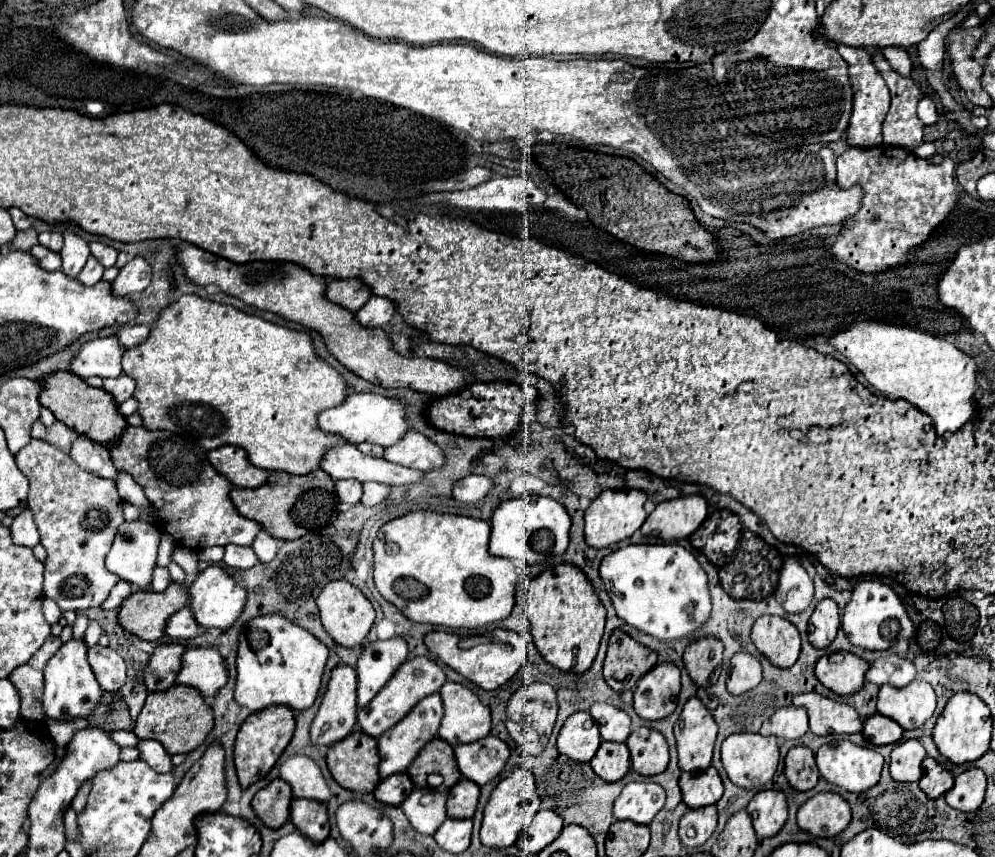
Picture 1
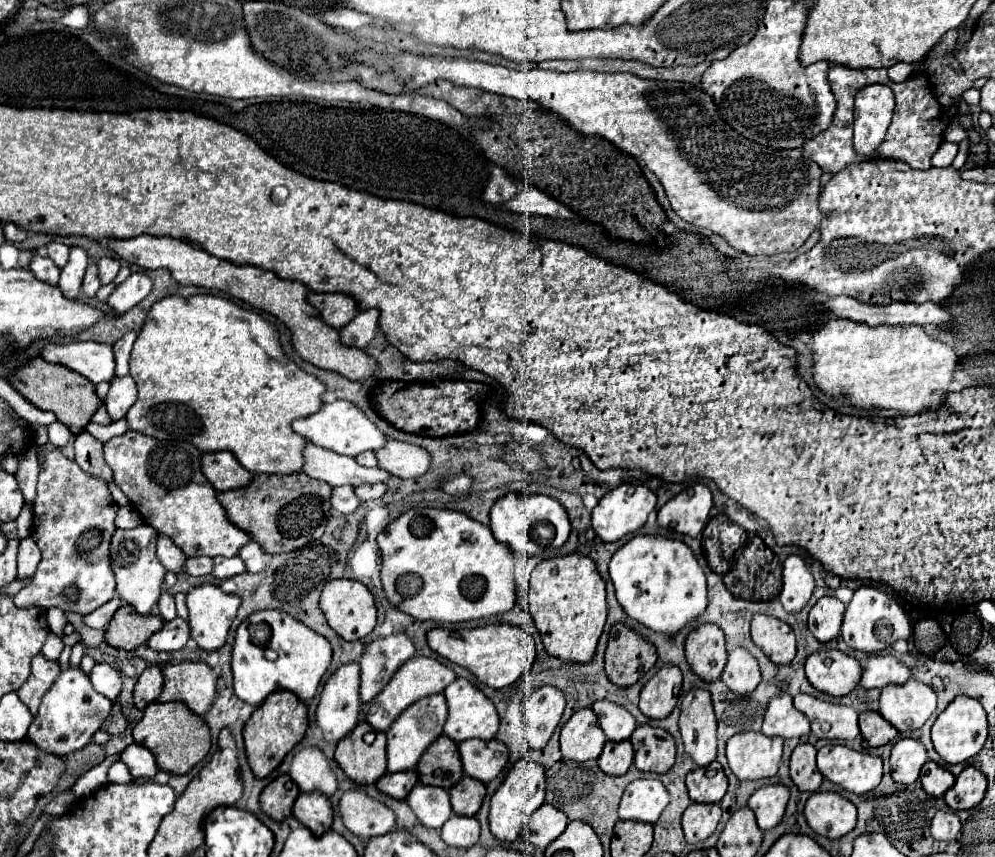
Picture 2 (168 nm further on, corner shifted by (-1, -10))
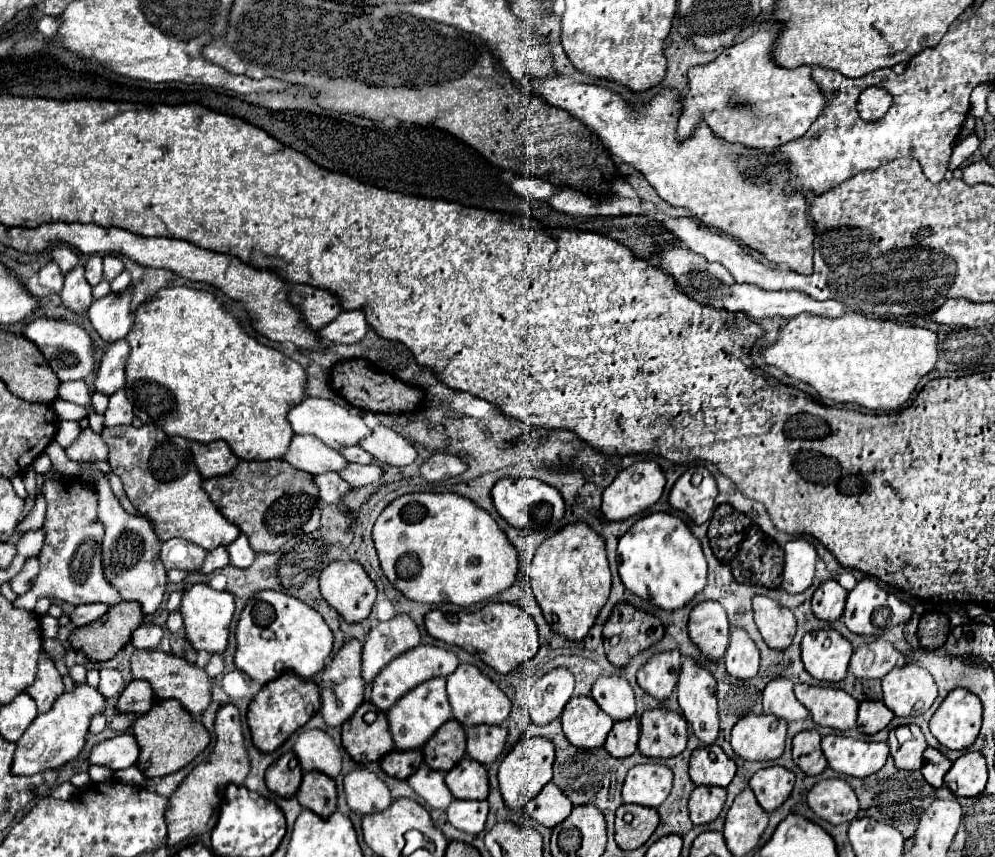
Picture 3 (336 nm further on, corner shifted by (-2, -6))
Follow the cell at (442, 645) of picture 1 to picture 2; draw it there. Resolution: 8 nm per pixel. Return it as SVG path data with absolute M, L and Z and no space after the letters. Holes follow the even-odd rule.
M495 623L463 631L437 627L427 633L427 643L435 653L461 667L467 667L479 677L481 683L493 689L501 689L515 683L535 661L535 641L521 627L509 623Z

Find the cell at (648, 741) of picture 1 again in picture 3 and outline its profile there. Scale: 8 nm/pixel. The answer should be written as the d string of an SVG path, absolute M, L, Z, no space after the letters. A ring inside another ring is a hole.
M666 709L644 711L640 717L640 741L638 751L644 757L670 759L684 751L688 737L686 721Z

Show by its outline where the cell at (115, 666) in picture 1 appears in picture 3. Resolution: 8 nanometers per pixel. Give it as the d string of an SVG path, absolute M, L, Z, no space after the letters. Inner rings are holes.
M102 669L100 671L100 685L98 685L98 691L104 695L104 697L116 697L120 695L124 689L124 681L120 677L120 673L116 669Z

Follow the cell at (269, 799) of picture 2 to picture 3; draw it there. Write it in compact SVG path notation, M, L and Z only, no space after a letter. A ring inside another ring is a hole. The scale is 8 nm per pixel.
M284 753L266 771L266 787L278 797L294 797L302 783L302 769L294 753Z

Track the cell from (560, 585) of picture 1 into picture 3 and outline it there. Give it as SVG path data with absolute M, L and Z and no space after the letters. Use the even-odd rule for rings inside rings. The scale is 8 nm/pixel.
M584 523L564 527L536 549L528 579L550 629L564 639L582 641L610 595L610 569L602 537Z

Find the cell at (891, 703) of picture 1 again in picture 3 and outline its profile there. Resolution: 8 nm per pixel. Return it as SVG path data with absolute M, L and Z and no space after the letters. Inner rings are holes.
M914 663L890 671L882 679L882 691L884 705L898 717L924 715L936 699L934 677Z

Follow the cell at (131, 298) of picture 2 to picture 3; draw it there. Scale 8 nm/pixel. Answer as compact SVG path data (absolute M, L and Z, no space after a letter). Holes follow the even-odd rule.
M128 287L122 293L108 293L106 297L96 299L90 305L88 319L106 343L124 339L126 333L130 331L134 323L130 301L132 301L132 287Z

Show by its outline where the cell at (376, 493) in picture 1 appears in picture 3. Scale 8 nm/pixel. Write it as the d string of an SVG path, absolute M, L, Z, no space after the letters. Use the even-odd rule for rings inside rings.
M348 463L348 467L344 471L340 471L342 479L350 485L350 487L366 487L366 485L374 485L380 481L382 477L382 467L378 465L356 465L356 463Z

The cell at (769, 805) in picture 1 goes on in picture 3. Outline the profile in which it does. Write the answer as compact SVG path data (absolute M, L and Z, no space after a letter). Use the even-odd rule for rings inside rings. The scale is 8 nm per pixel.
M768 767L752 775L750 789L754 791L760 807L766 813L772 813L788 799L794 787L794 779L794 773L784 767Z

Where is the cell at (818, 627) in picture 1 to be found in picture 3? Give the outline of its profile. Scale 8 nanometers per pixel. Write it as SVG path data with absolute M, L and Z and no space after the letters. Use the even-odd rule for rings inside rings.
M828 579L820 583L812 597L812 613L826 623L832 623L842 617L844 605L846 605L846 595L848 591L840 587L834 579Z

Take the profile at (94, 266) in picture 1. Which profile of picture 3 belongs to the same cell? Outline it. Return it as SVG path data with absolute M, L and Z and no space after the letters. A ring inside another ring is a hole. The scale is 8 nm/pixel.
M92 255L92 257L86 261L84 269L86 269L86 281L88 281L92 287L96 287L96 285L102 281L102 257L100 257L100 255Z

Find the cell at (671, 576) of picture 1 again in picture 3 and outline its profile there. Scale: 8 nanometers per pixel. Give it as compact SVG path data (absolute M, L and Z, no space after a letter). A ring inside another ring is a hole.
M654 513L646 515L622 535L618 543L620 565L618 573L626 591L648 599L654 607L664 611L682 609L706 587L706 559L700 541L692 535L688 525L674 515Z

